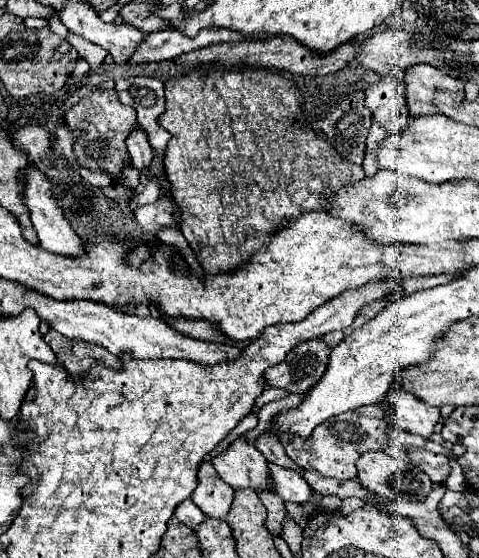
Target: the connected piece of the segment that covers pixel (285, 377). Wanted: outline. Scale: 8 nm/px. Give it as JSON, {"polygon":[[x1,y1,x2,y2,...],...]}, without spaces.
{"polygon":[[321,339,305,341,291,349,285,361,269,367,269,371,265,371,265,381,269,387,283,387,291,393,307,393,325,375,329,355,331,347]]}

